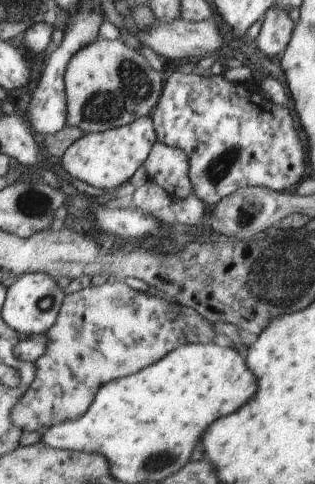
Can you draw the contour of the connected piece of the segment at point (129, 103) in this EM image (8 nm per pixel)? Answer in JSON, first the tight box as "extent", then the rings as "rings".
{"extent":[66,36,163,134],"rings":[[[99,36],[94,43],[86,45],[71,59],[66,71],[67,126],[78,127],[84,134],[131,124],[140,117],[150,116],[154,111],[163,89],[162,72],[154,71],[148,59],[133,45],[129,47],[120,39],[105,39]]]}

